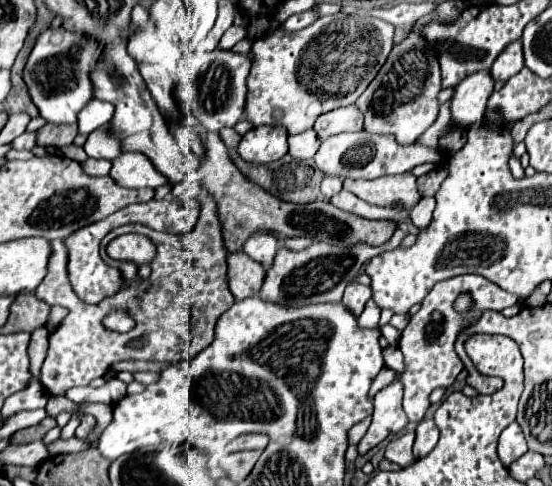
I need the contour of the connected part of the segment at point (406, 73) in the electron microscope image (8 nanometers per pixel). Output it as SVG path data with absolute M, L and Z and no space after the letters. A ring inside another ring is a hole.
M422 23L406 35L406 41L392 47L386 63L358 97L356 105L364 113L364 129L370 133L392 133L400 145L414 143L438 117L440 93L440 67L438 55L422 39Z

